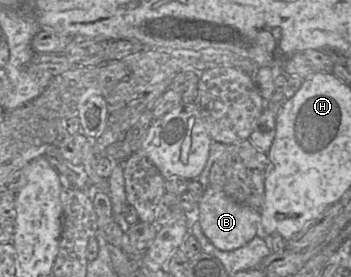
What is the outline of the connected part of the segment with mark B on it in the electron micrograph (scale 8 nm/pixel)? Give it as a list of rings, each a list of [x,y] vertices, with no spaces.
[[[208,185],[198,202],[199,223],[205,236],[219,250],[232,251],[243,247],[257,235],[261,224],[258,210],[241,205],[227,196],[218,186]]]

